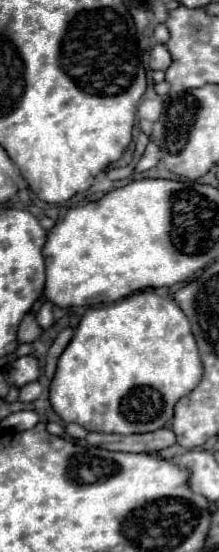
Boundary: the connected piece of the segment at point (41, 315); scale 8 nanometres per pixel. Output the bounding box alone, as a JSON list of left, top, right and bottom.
[36,303,54,329]

